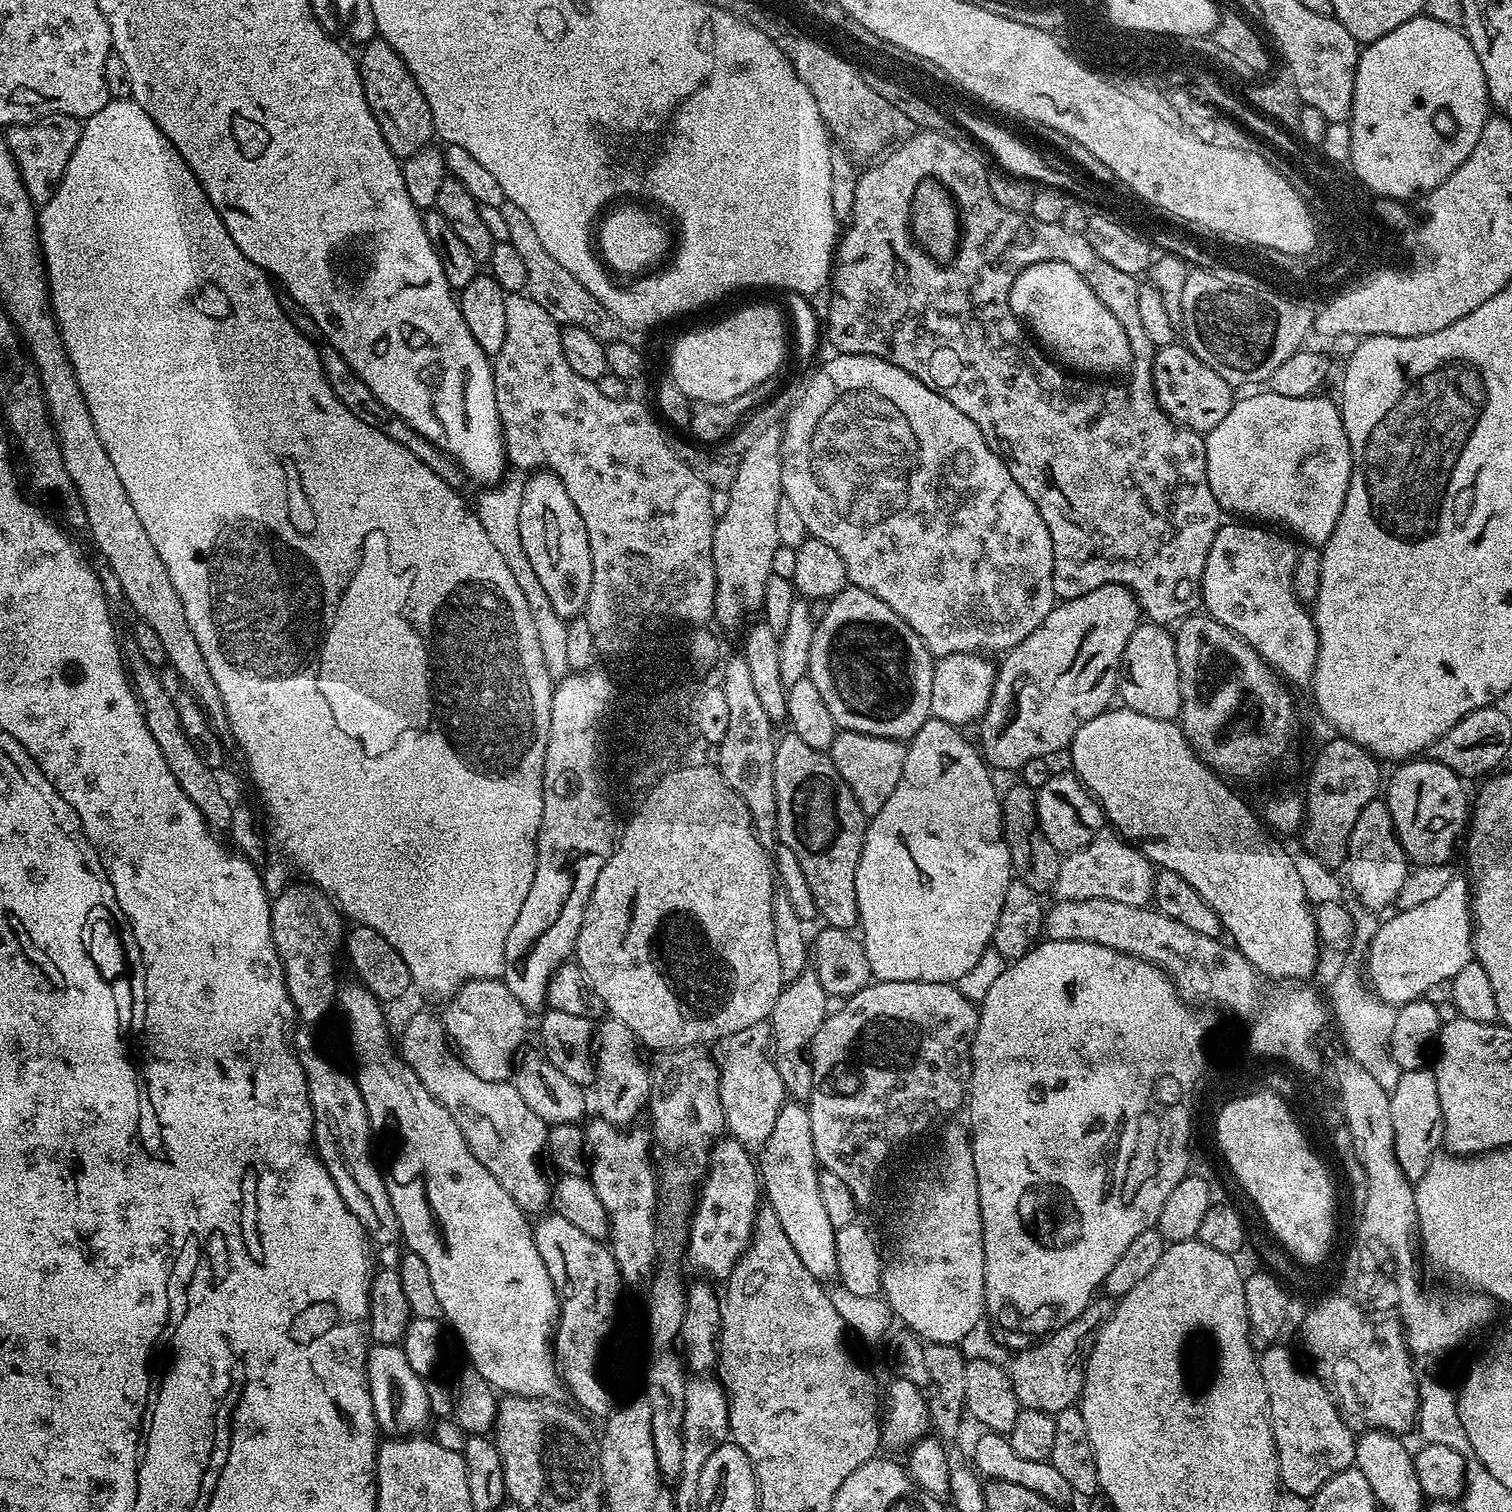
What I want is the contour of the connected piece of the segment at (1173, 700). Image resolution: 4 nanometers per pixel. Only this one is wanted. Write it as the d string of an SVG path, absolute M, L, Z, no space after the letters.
M1141 622L1130 634L1120 663L1118 696L1123 707L1131 712L1146 714L1146 718L1176 720L1180 714L1180 683L1178 682L1178 658L1174 654L1175 635L1165 625Z

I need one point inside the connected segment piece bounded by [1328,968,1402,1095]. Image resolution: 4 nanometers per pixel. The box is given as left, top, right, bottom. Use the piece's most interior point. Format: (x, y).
(1368, 1022)

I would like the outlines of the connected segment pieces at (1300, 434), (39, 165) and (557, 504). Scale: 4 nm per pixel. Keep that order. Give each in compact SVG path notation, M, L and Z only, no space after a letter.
M1261 390L1257 396L1237 399L1230 414L1204 436L1204 445L1210 490L1225 513L1241 512L1241 517L1272 526L1285 524L1293 537L1301 536L1308 546L1323 546L1328 541L1342 514L1352 477L1352 451L1340 409L1324 394L1282 398L1282 394Z
M43 116L41 120L35 120L29 124L10 124L3 129L2 138L18 166L22 186L26 186L26 194L30 194L33 204L43 206L46 202L50 202L50 198L54 198L54 194L66 174L66 166L78 146L81 127L81 121L75 120L73 116Z
M536 470L529 476L532 477L524 480L519 511L519 533L522 534L523 549L554 611L564 621L569 621L583 613L590 598L592 559L586 522L582 522L578 506L574 506L570 494L566 494L566 486L562 486L562 480L554 473Z

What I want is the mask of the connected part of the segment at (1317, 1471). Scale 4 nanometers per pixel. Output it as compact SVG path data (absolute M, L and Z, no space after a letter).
M1277 1342L1258 1356L1262 1382L1266 1382L1268 1421L1272 1424L1283 1491L1311 1498L1334 1474L1355 1465L1356 1436L1340 1417L1340 1409L1327 1388L1311 1371L1303 1372L1291 1350L1282 1345Z

